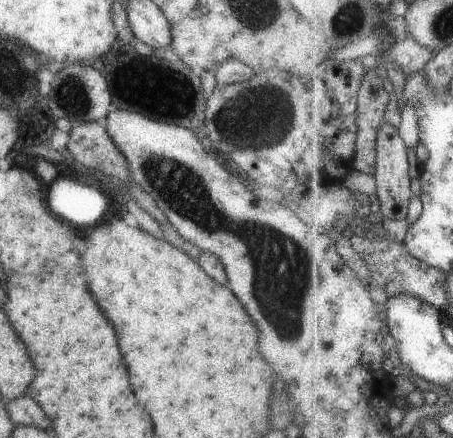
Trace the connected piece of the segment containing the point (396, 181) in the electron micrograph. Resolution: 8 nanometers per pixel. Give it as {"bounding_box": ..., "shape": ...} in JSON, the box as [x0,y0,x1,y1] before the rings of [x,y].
{"bounding_box":[377,123,413,220],"shape":[[[385,123],[382,125],[378,139],[378,172],[377,177],[377,196],[382,205],[382,212],[387,219],[403,220],[409,217],[409,205],[413,199],[413,177],[411,177],[411,161],[409,161],[409,146],[406,139],[403,139],[400,127]]]}

